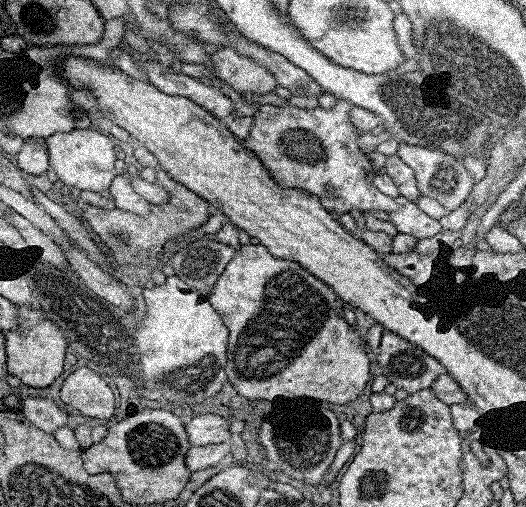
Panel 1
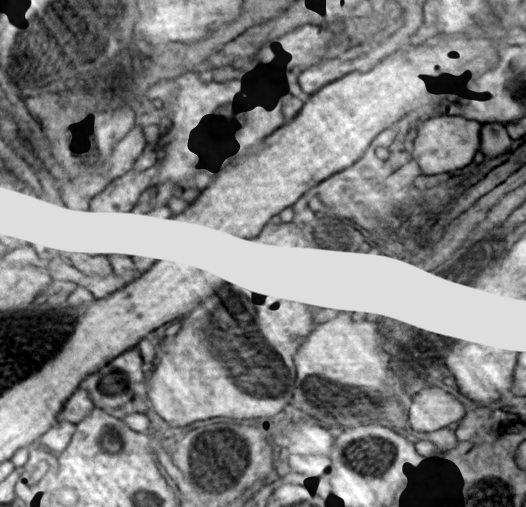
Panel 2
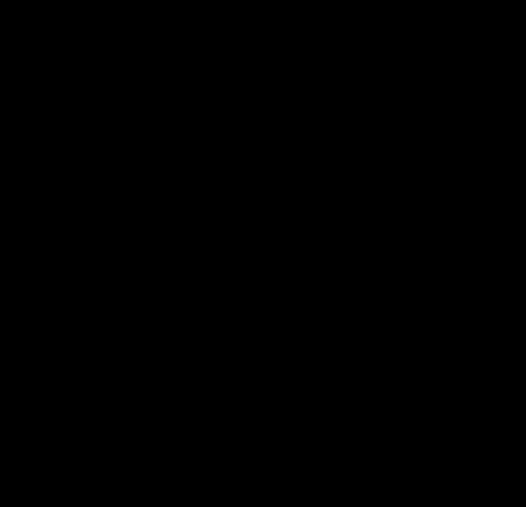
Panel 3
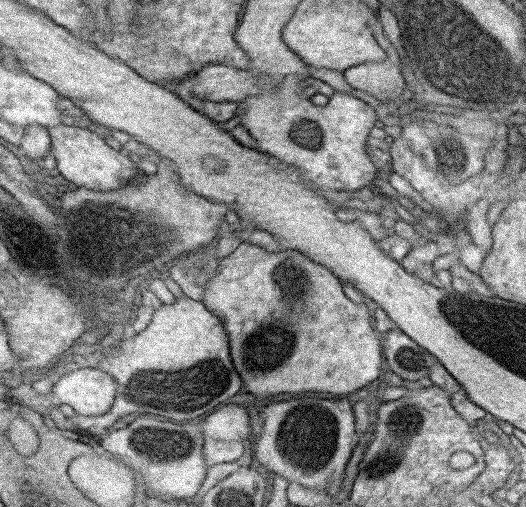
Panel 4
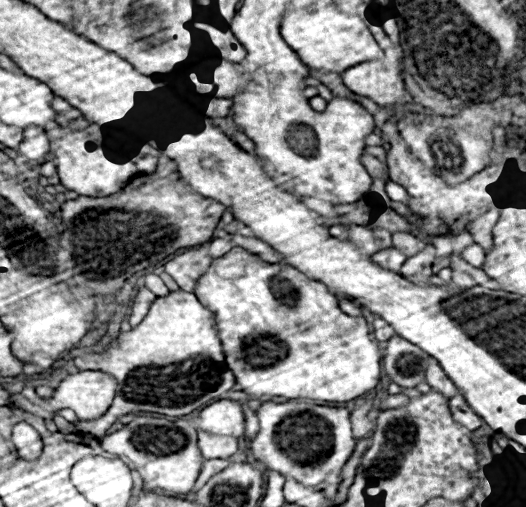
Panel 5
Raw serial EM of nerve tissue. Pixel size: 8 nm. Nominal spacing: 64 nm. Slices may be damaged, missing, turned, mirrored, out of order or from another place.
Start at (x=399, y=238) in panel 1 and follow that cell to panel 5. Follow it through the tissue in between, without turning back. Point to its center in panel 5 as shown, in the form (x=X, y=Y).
(x=391, y=260)

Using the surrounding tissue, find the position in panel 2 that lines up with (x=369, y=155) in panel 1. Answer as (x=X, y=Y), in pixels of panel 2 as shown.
(x=162, y=129)

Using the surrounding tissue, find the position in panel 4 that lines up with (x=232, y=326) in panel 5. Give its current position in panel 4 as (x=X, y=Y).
(x=239, y=328)

